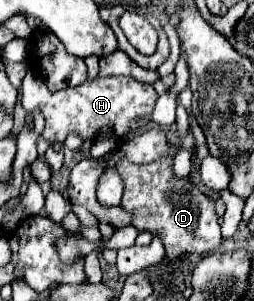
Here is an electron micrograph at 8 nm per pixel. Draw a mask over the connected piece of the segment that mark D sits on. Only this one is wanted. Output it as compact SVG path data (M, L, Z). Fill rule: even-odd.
M174 146L170 150L170 156L166 156L166 160L154 162L154 164L130 164L128 160L124 160L122 164L116 166L124 186L126 186L126 204L122 204L128 212L134 214L132 224L142 232L148 230L152 234L160 234L166 246L166 256L174 258L174 256L182 256L184 252L188 254L206 254L206 252L214 252L220 248L222 244L222 236L220 236L220 226L218 226L218 218L214 214L214 204L206 198L206 194L202 190L198 190L198 184L190 184L190 178L184 180L176 180L172 174L172 156L174 156Z

